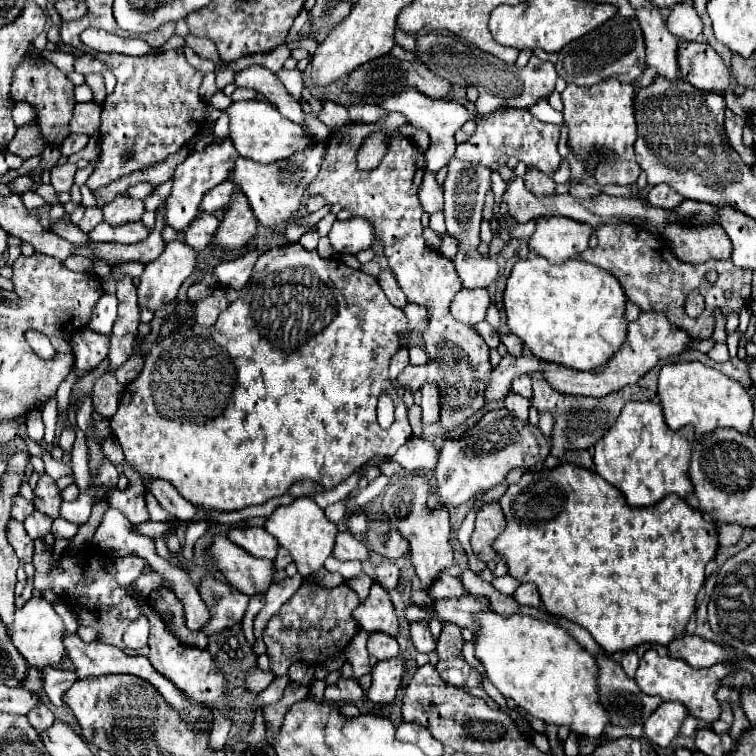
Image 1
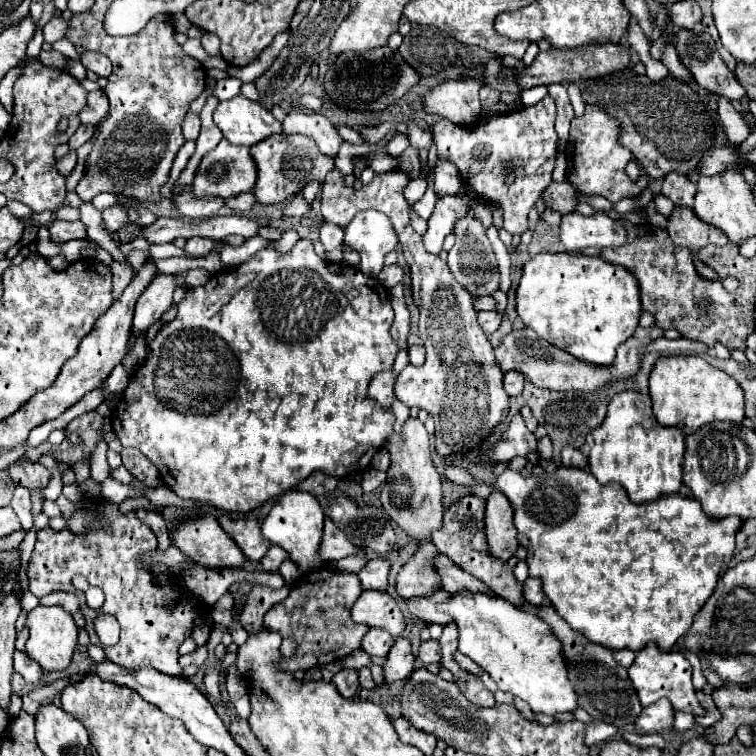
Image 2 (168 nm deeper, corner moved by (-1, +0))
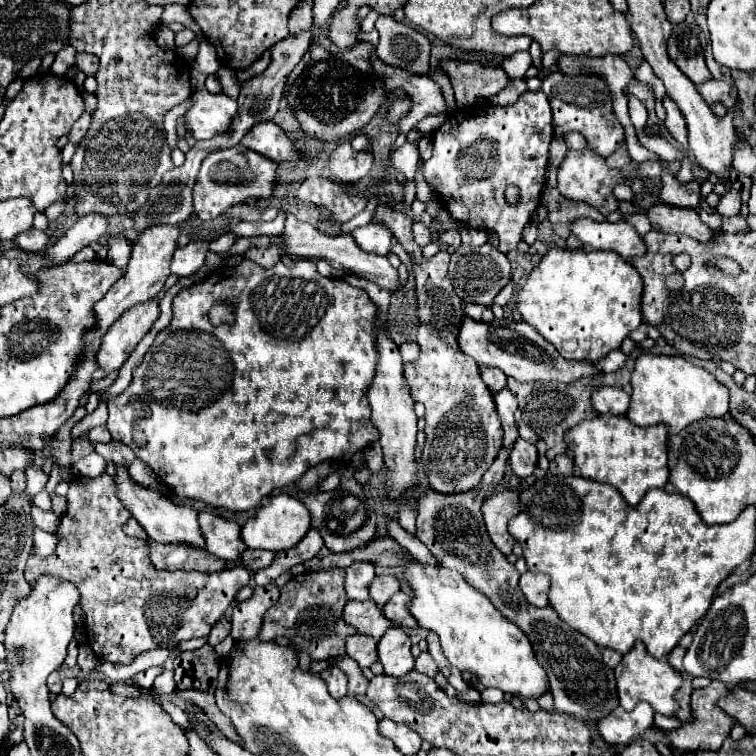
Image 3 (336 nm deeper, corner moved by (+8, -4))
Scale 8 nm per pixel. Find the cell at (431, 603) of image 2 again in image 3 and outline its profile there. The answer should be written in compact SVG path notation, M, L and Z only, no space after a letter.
M396 592L396 594L384 604L382 614L384 614L390 622L394 622L394 624L398 624L398 626L402 626L402 628L418 628L416 620L414 620L412 614L408 614L408 610L406 610L406 604L408 604L408 594L406 594L406 592Z

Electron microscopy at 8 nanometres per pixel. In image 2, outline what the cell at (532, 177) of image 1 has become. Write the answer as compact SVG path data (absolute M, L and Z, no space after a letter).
M565 180L565 182L551 182L545 192L541 194L545 204L551 210L557 210L559 214L569 214L577 206L577 190Z

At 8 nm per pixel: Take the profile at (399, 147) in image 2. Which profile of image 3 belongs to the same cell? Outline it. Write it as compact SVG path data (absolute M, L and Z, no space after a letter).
M348 140L330 154L330 172L344 184L358 184L372 170L372 164L372 154L356 152Z

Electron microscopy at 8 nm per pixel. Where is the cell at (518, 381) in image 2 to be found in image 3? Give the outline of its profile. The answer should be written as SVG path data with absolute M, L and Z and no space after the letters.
M480 368L480 376L492 394L498 394L506 386L506 374L496 368Z

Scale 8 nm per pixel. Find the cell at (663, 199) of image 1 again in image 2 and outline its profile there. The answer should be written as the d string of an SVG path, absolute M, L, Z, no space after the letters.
M669 174L663 180L661 194L671 198L675 206L693 206L693 196L697 192L697 184L681 174Z

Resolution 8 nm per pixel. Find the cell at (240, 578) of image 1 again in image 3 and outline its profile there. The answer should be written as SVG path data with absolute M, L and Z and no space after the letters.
M116 466L116 494L120 494L120 498L124 498L124 506L128 506L128 512L132 514L134 520L138 520L138 524L146 530L148 538L162 542L162 544L170 544L170 542L186 542L192 546L200 546L204 548L204 538L202 532L198 528L198 514L192 506L188 504L174 504L170 498L166 498L164 494L160 494L158 490L146 488L136 484L126 466Z

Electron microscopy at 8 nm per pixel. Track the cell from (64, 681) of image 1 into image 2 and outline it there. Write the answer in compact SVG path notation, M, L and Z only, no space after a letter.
M15 652L13 660L15 660L15 672L19 672L19 674L25 678L27 684L37 684L37 686L43 684L45 674L43 674L41 666L37 666L37 662L33 662L33 660L31 660L27 654L23 654L23 652Z

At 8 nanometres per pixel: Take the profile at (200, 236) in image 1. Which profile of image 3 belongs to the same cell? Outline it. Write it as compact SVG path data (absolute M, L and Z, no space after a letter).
M192 240L190 244L178 248L174 252L174 258L172 258L172 266L170 266L170 272L176 274L176 276L190 276L194 274L206 260L206 254L208 254L208 248L210 242L200 242L200 240Z

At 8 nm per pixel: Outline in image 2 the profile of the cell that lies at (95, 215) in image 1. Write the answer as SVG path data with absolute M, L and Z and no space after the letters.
M55 220L51 226L49 226L49 232L51 232L51 238L57 242L67 242L67 240L83 240L87 238L87 228L81 220L75 220L75 222L63 222L63 220Z

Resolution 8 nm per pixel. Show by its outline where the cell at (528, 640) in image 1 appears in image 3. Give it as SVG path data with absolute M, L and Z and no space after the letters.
M410 564L404 568L402 582L412 588L408 612L420 628L438 634L444 656L452 666L476 674L486 688L494 686L508 694L518 692L528 698L540 698L548 690L548 678L536 662L526 634L508 622L484 594L468 586L456 570Z

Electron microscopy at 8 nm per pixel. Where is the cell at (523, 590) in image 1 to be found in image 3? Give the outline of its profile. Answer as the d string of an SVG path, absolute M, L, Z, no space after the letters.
M524 572L520 576L520 588L526 600L534 606L548 606L548 586L550 586L550 580L546 574Z

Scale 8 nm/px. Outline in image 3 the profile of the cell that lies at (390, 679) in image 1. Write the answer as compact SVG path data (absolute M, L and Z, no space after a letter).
M390 628L378 642L378 658L384 672L390 676L404 676L414 668L414 656L410 652L410 636L404 628Z

